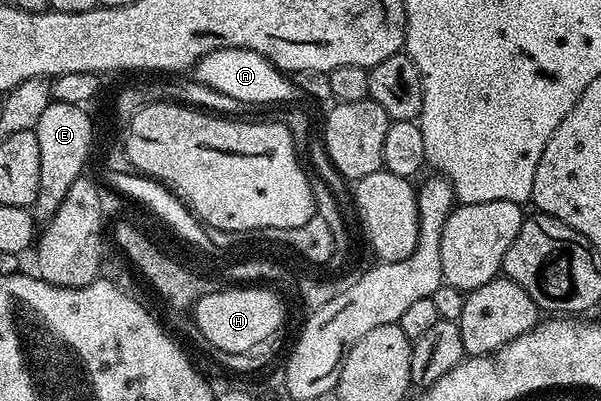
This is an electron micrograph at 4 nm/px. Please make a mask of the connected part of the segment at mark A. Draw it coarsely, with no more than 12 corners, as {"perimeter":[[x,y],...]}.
{"perimeter":[[249,49],[211,52],[194,78],[250,107],[286,105],[291,78]]}

